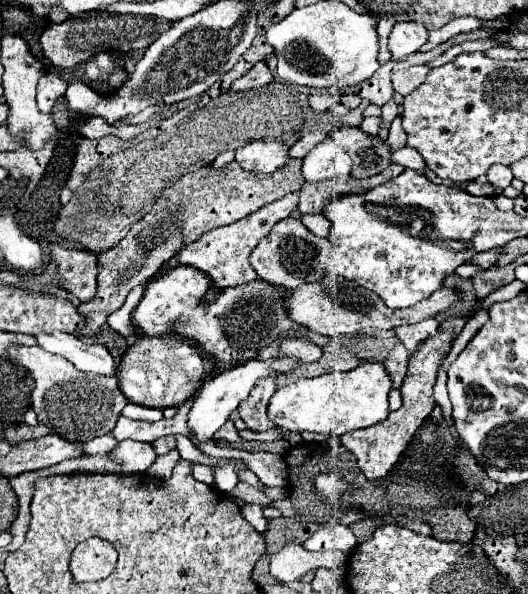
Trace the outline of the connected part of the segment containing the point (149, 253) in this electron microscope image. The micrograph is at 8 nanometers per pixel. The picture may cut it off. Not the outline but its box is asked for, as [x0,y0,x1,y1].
[76,159,306,335]

